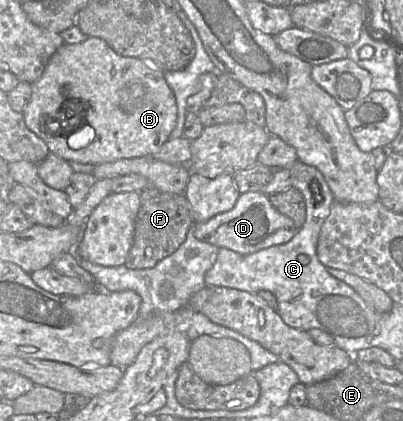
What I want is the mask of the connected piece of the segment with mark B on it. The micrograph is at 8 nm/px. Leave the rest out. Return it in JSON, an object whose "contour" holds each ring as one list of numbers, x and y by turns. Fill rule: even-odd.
{"contour":[[86,37,80,43,63,44,50,57,41,77,31,84,31,100,22,113,25,124,46,143,50,153,68,162,95,166,119,159,152,156,168,141,177,123,176,98,165,80,164,73,142,59,119,55,101,38],[71,110,75,113,72,122,74,130,68,133,56,132,47,124,49,131,52,132,47,134,40,128,40,123,43,123,46,128,45,118,49,116,51,120,58,119,62,123,63,117,69,117],[84,125,94,129,94,139,86,146,75,149,69,145,69,137]]}

